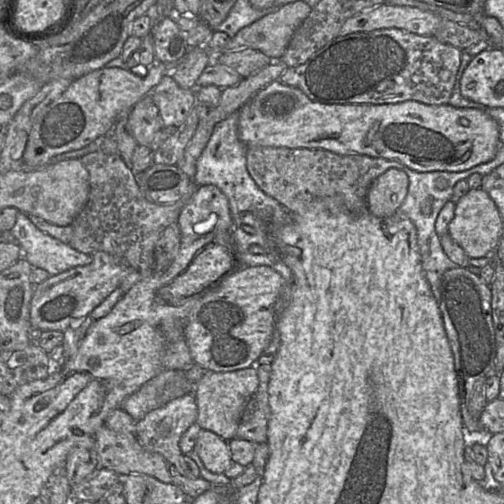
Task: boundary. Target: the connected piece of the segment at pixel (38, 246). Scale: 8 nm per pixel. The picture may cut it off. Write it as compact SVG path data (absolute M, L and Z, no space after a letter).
M19 211L10 230L22 249L22 257L33 268L42 268L50 276L92 263L93 256L79 252L62 241L39 230L27 214Z

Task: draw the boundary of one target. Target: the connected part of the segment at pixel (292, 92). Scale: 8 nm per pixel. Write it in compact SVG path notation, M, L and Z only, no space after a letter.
M273 81L254 94L238 111L238 135L247 146L322 149L339 155L361 154L396 160L417 172L461 172L491 161L499 147L499 126L485 112L473 108L426 105L417 101L396 104L326 104L311 100L298 88Z

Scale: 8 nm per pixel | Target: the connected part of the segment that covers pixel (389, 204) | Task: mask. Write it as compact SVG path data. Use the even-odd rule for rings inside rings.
M388 169L370 186L367 193L367 205L372 215L387 218L401 207L408 193L407 174L400 169Z

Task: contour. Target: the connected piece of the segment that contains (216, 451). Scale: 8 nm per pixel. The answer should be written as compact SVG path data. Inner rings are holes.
M201 429L194 451L205 468L215 474L223 474L233 463L228 442L209 430Z

